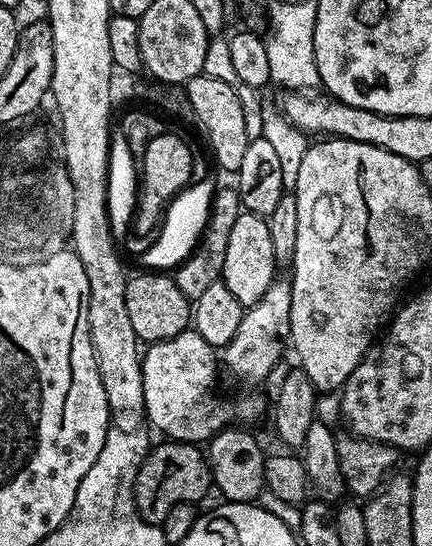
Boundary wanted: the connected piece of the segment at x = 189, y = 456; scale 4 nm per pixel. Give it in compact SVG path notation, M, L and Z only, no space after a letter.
M163 440L160 441L160 446L150 451L148 453L147 458L145 461L141 464L141 468L137 472L137 480L135 481L135 507L139 509L140 516L143 517L146 522L153 522L156 524L161 524L165 520L165 516L169 516L170 510L173 508L177 508L177 504L185 504L186 502L192 503L192 504L199 504L199 501L202 500L203 497L206 496L207 493L212 493L213 490L213 483L211 480L211 464L207 460L207 455L204 453L202 449L196 443L193 442L172 442L170 440Z

